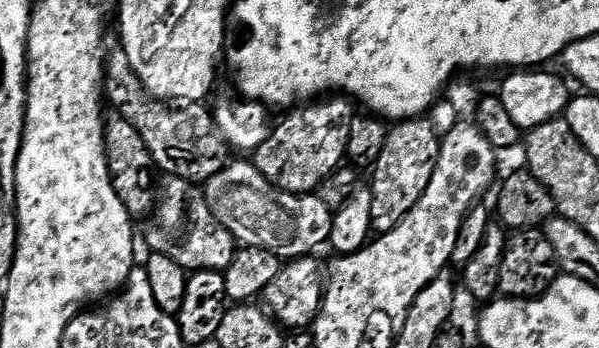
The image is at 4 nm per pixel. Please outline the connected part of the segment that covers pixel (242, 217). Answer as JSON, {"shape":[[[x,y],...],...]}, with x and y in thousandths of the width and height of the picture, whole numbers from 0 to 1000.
{"shape":[[[387,460],[344,520],[342,552],[349,606],[362,618],[401,707],[442,710],[442,721],[456,721],[467,744],[497,744],[551,695],[556,603],[543,595],[529,560],[469,549],[417,460]]]}

